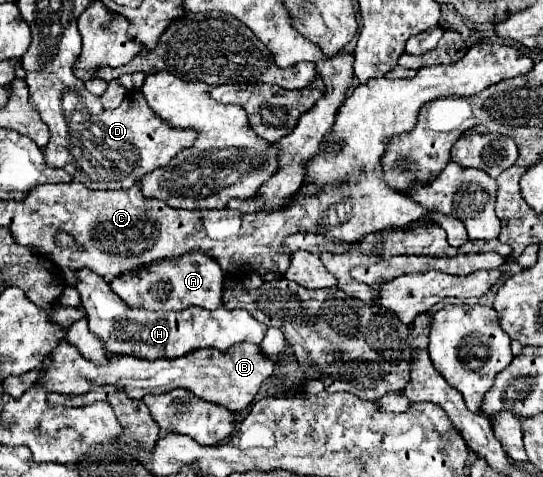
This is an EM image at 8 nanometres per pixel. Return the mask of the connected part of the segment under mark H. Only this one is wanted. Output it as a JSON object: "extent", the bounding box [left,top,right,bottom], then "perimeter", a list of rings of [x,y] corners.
{"extent":[76,268,266,360],"perimeter":[[[86,268],[78,270],[76,290],[80,292],[90,332],[102,338],[112,354],[130,354],[142,360],[174,360],[200,348],[216,348],[220,352],[226,352],[238,342],[260,344],[262,336],[266,334],[266,324],[254,320],[246,310],[228,310],[224,306],[216,310],[204,310],[194,306],[178,312],[150,312],[130,308],[120,300],[120,296],[110,290],[108,282],[102,276]]]}

